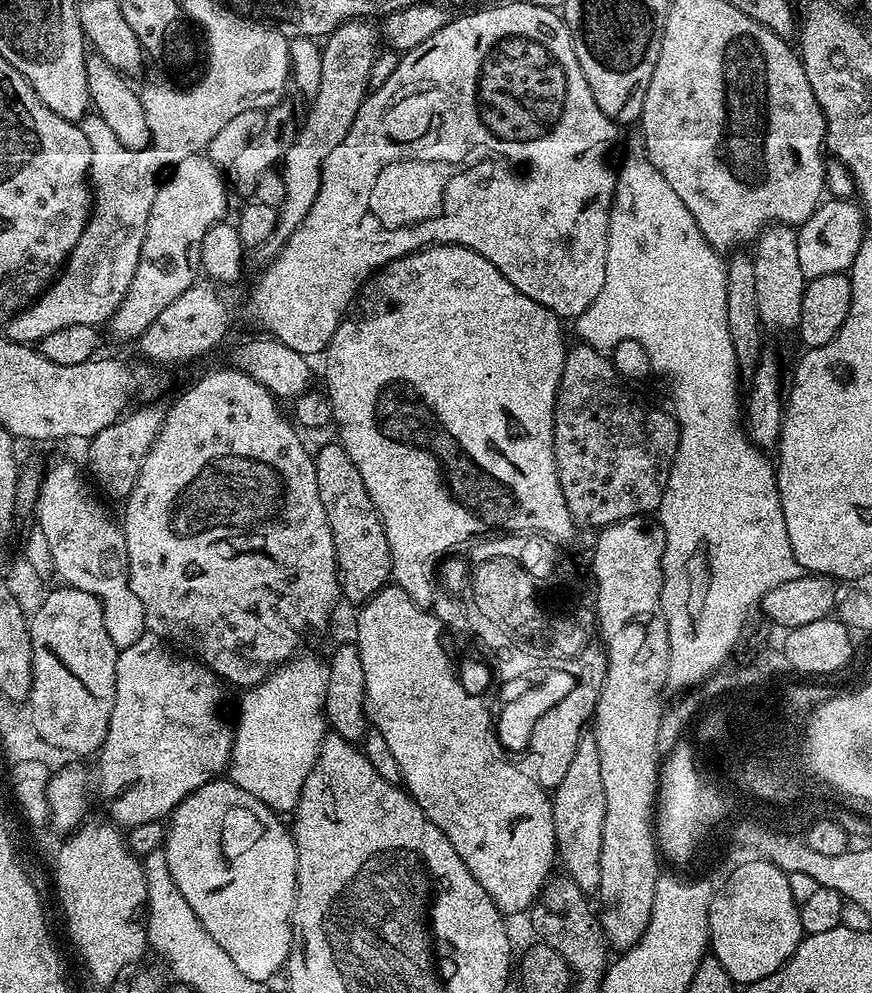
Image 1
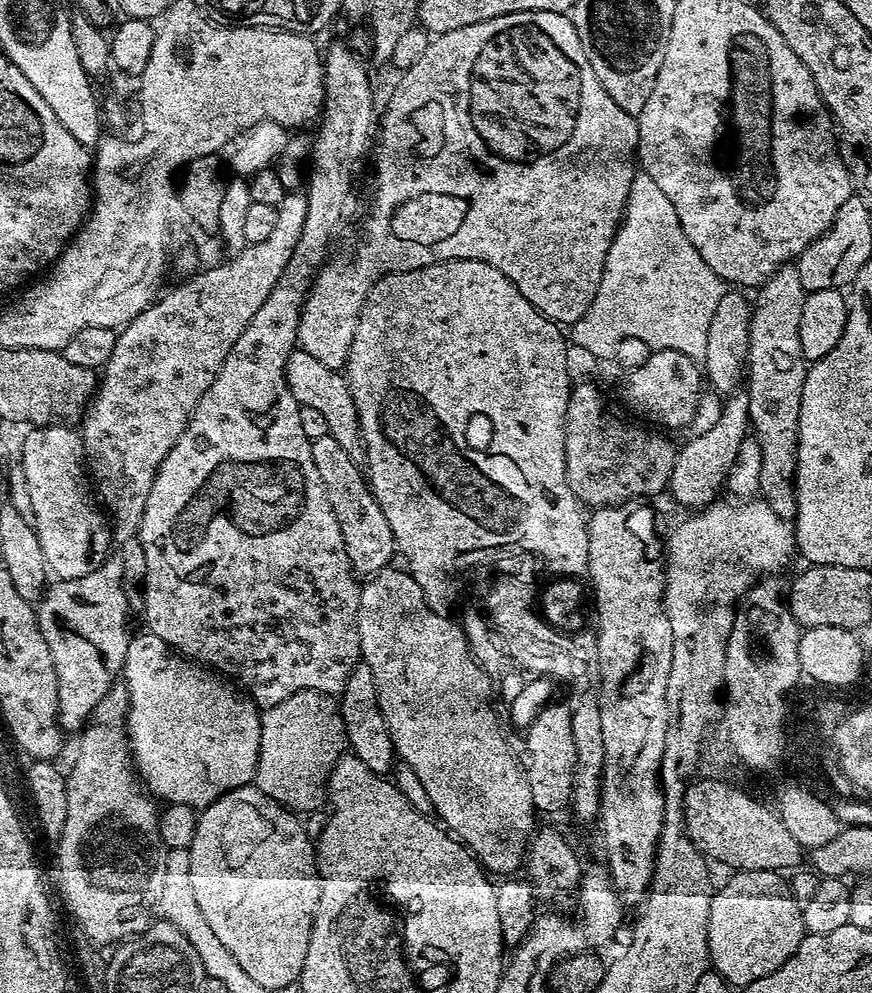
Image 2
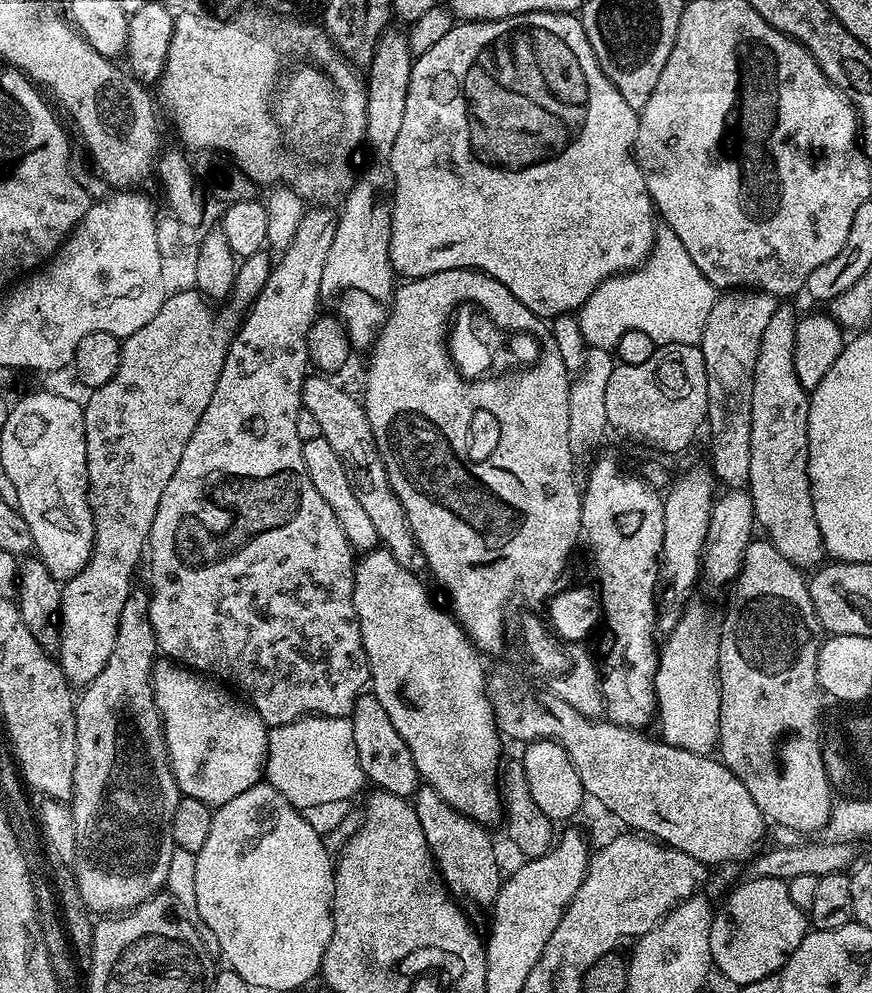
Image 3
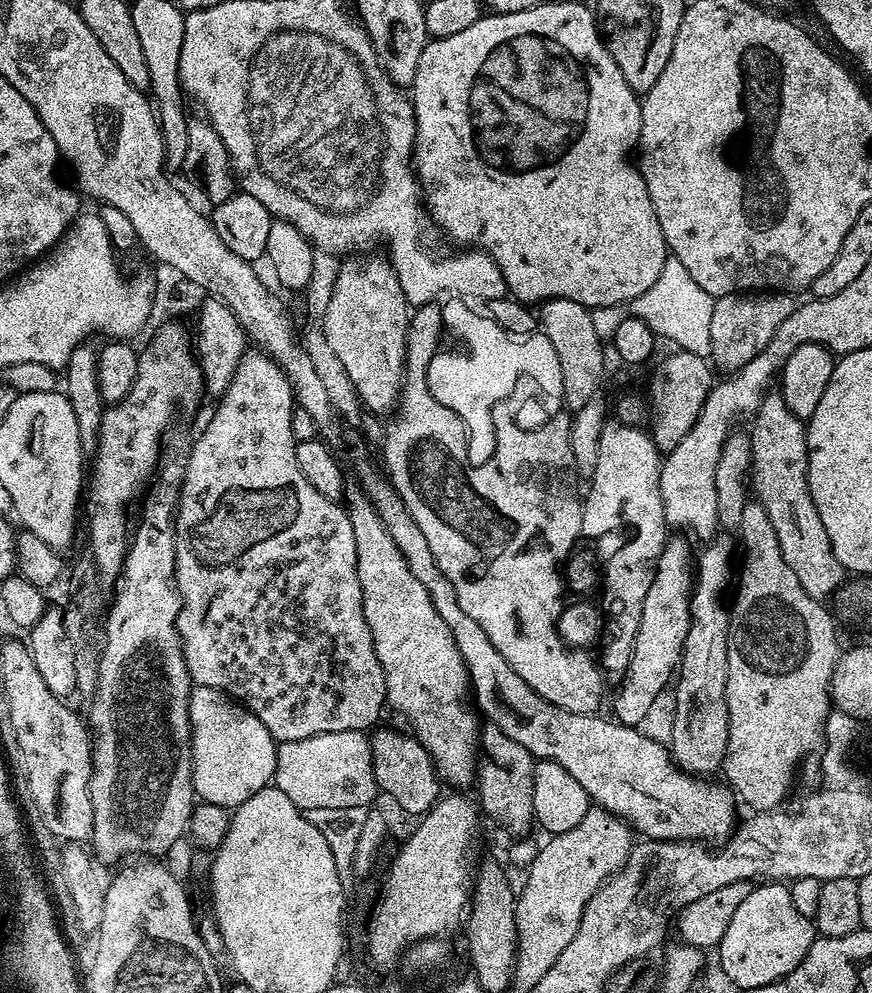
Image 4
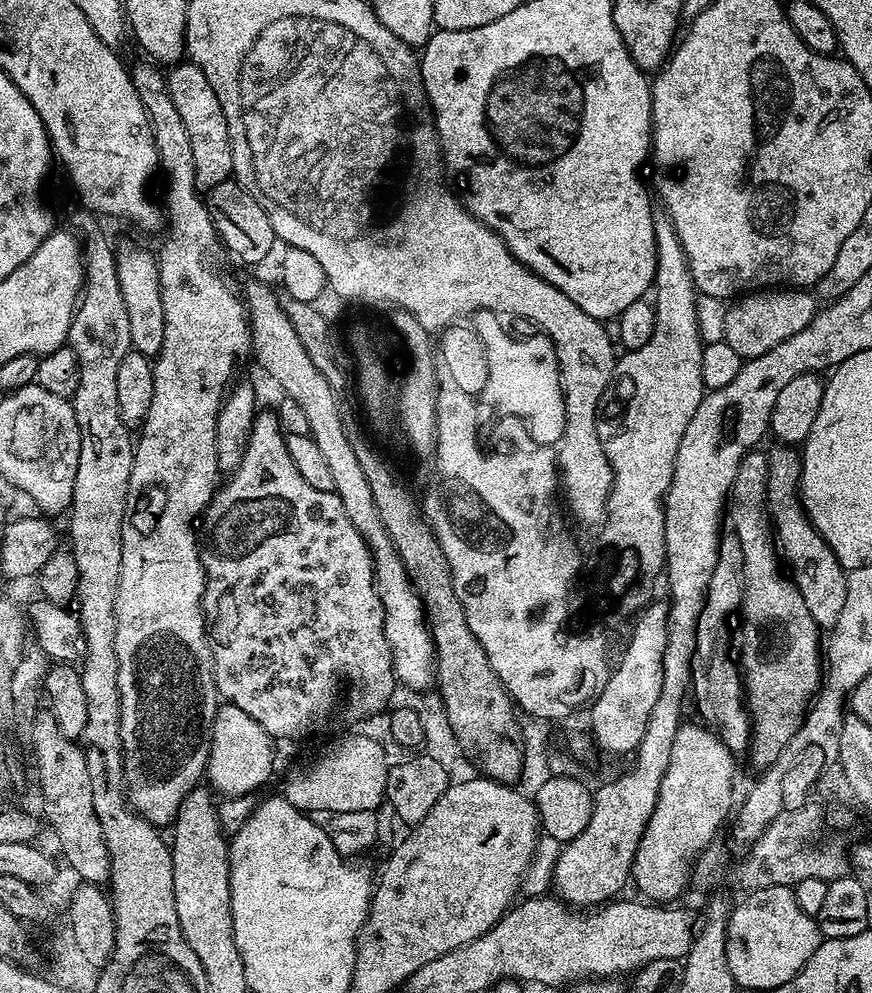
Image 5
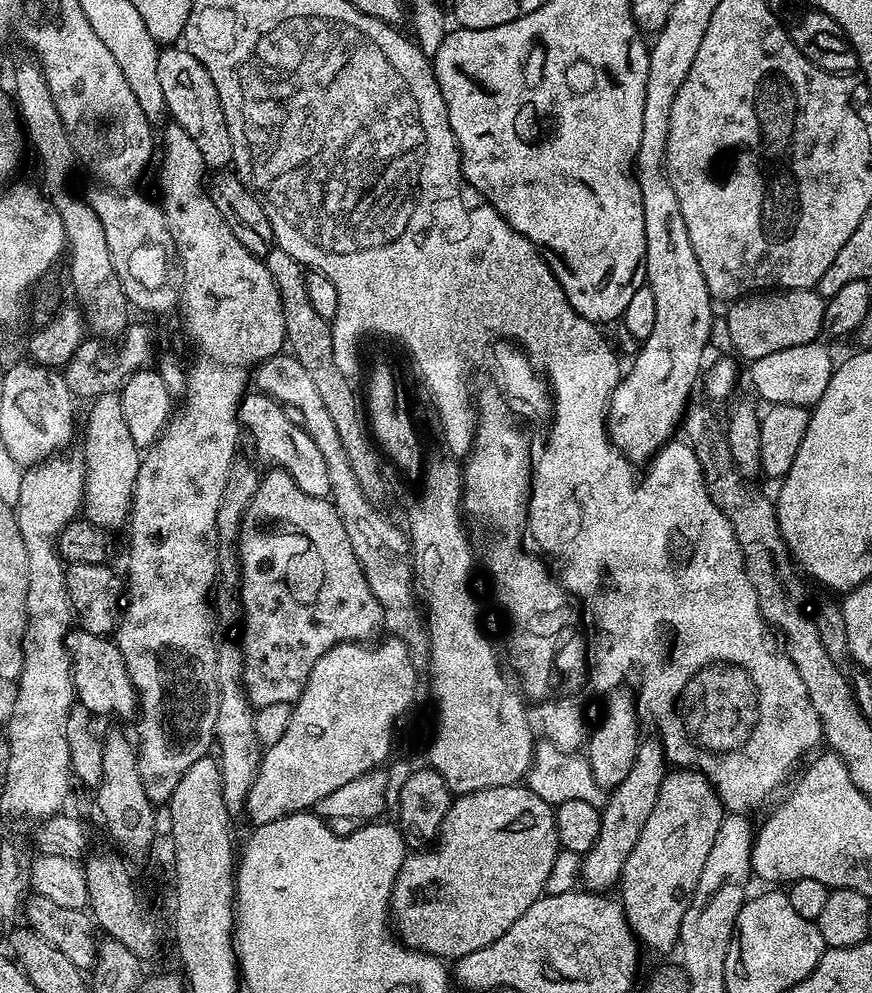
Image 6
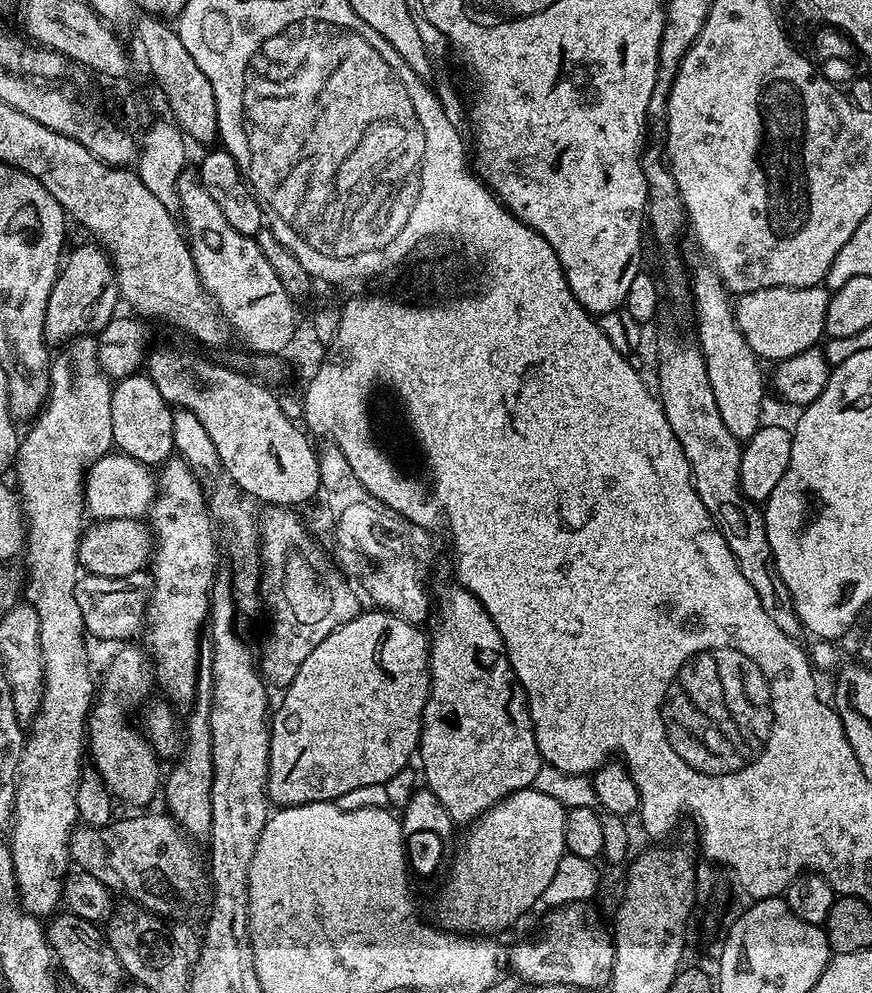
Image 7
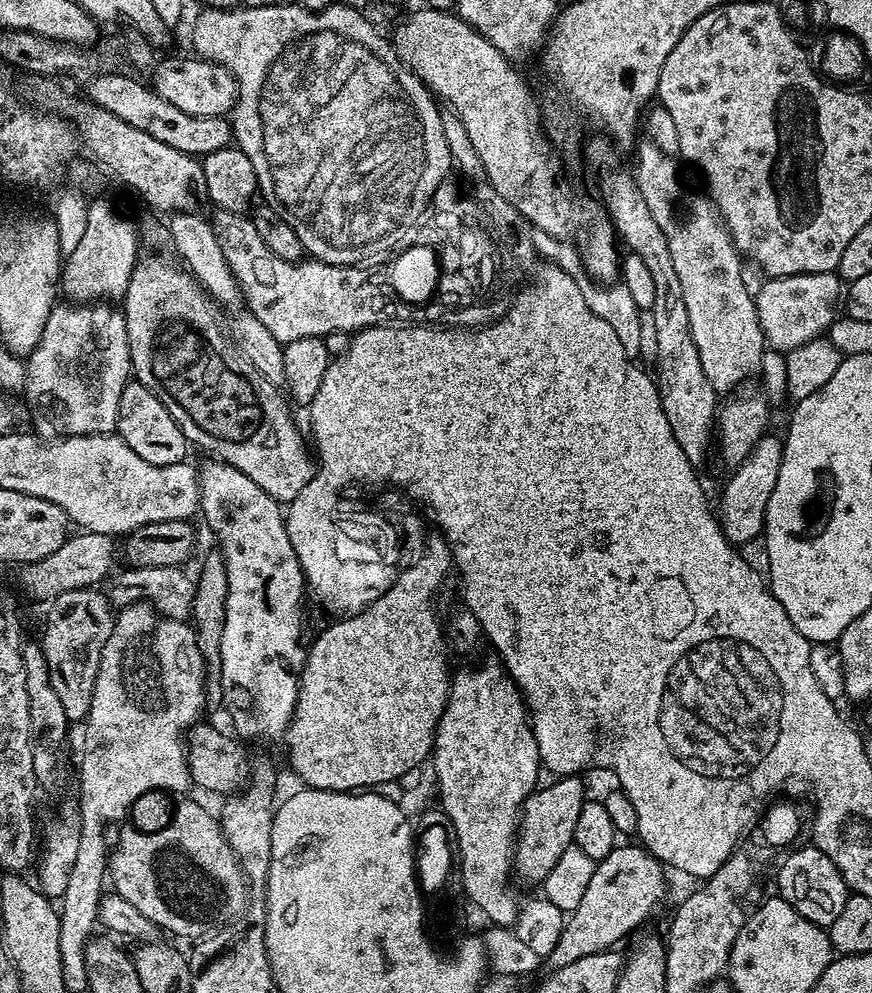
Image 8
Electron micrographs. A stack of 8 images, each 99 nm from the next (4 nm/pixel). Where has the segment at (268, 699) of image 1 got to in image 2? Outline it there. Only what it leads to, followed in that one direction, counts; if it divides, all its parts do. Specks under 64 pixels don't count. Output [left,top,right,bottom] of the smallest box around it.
[254,692,346,810]

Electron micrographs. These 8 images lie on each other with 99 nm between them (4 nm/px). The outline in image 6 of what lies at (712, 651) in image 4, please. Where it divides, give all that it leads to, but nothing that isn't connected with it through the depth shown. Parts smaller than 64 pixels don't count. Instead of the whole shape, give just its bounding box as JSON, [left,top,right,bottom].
[618,770,726,952]

